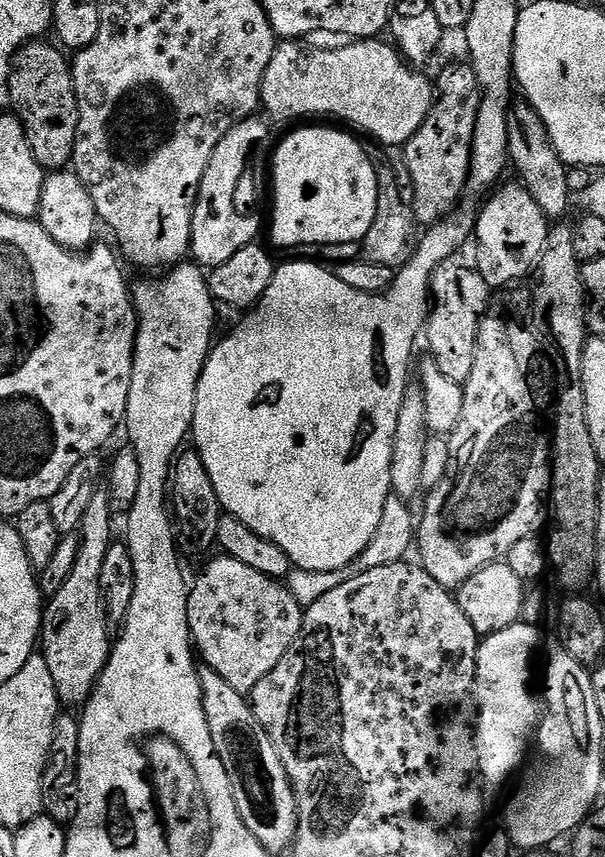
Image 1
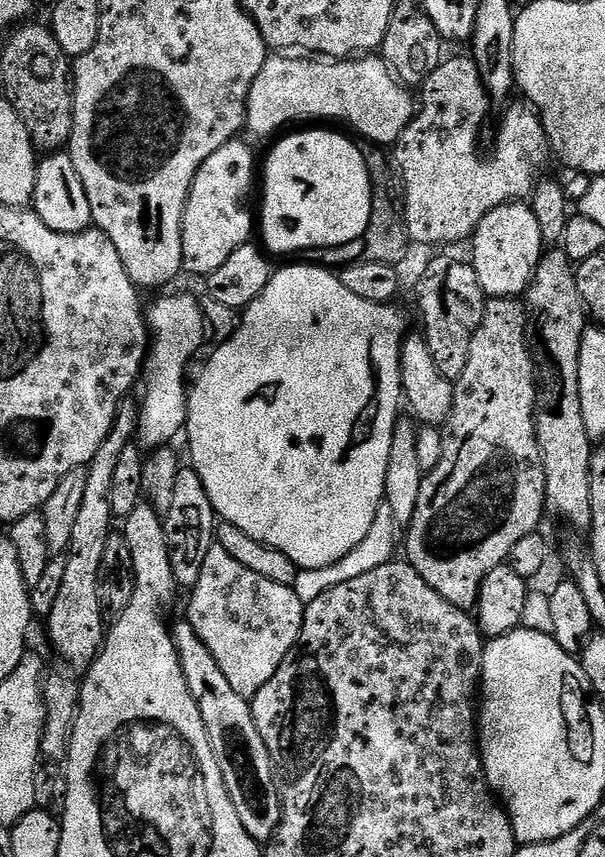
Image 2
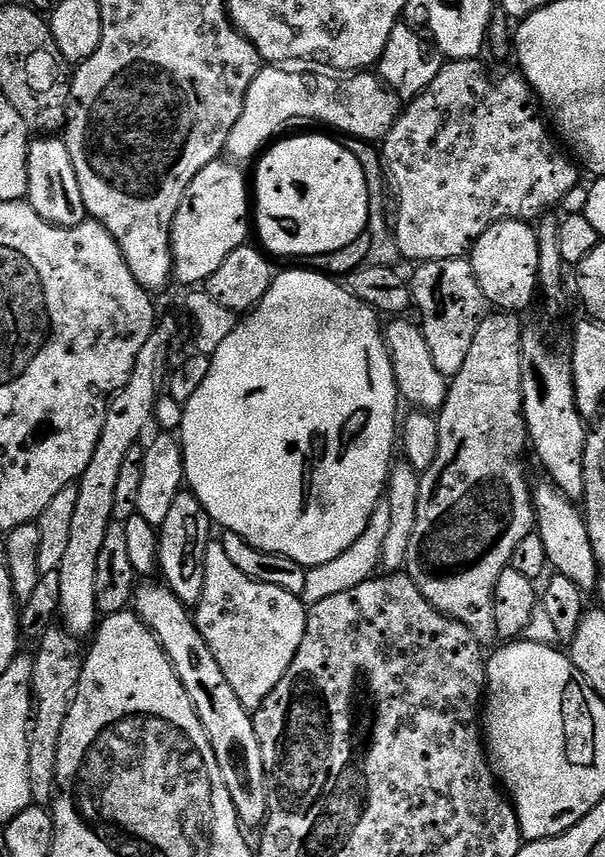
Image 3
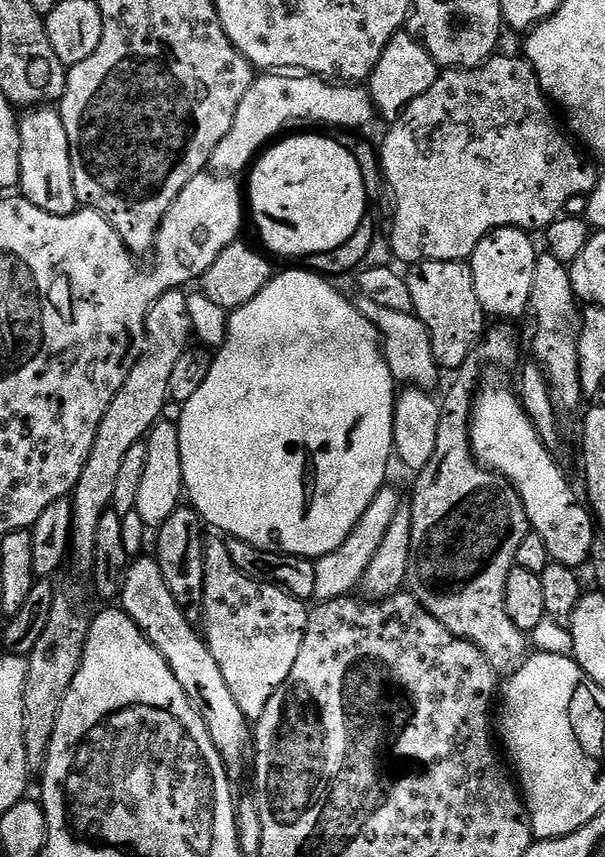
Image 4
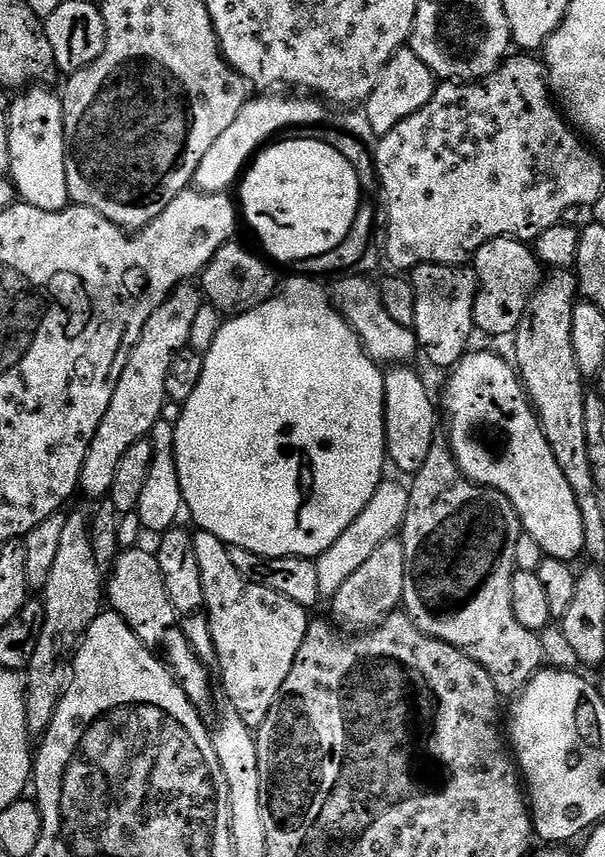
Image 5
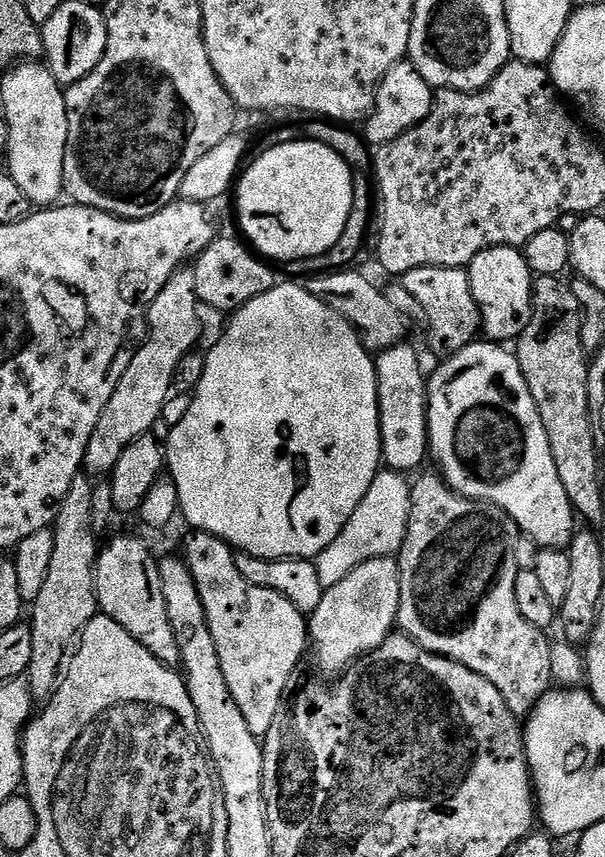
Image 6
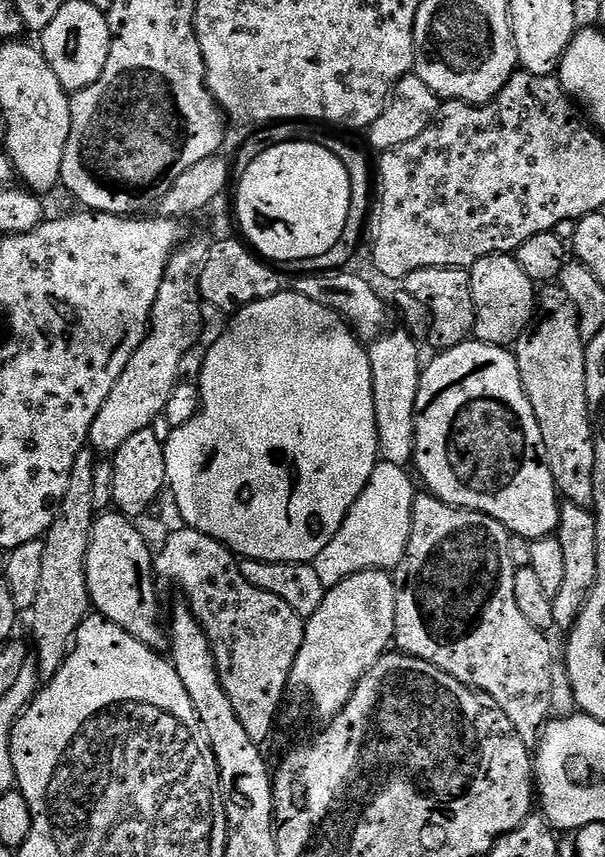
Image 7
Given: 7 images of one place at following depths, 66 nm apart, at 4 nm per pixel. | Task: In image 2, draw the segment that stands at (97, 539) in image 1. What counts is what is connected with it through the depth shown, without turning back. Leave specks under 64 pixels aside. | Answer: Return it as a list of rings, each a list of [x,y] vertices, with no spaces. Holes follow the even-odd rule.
[[[121,403],[116,411],[114,426],[106,434],[106,442],[98,446],[98,454],[86,466],[86,491],[82,494],[82,506],[78,509],[78,519],[74,521],[74,535],[64,556],[66,574],[62,574],[62,587],[58,590],[58,599],[54,601],[54,610],[46,617],[48,636],[56,647],[56,652],[65,660],[73,673],[87,672],[96,655],[104,645],[106,621],[100,613],[98,602],[98,566],[106,550],[106,542],[113,531],[114,517],[110,510],[110,481],[114,479],[114,470],[118,467],[118,457],[126,446],[133,443],[138,432],[138,408],[135,403]]]

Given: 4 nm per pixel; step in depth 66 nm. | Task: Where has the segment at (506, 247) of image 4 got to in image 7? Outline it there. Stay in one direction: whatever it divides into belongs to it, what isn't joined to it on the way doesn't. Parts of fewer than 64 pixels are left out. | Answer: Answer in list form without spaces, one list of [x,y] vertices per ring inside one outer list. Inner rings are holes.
[[[515,255],[487,256],[473,264],[472,300],[476,304],[475,339],[484,344],[515,345],[534,319],[538,308],[538,288],[518,266]]]

